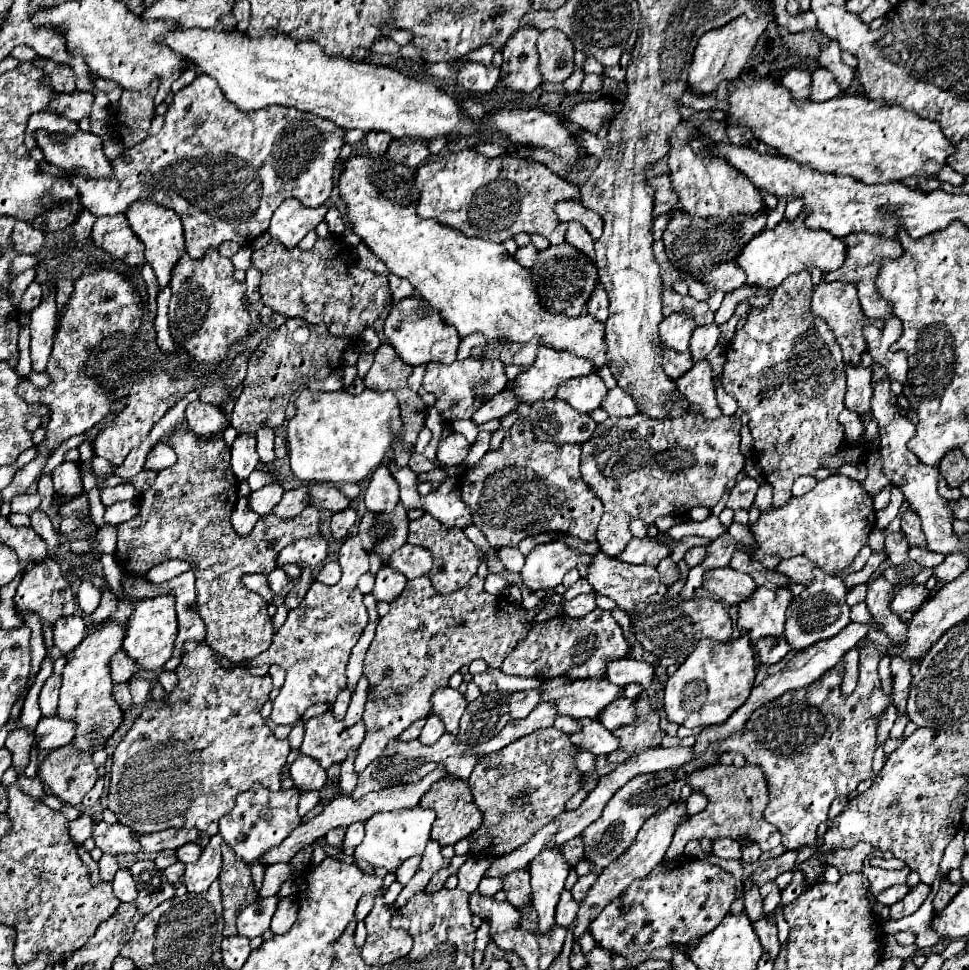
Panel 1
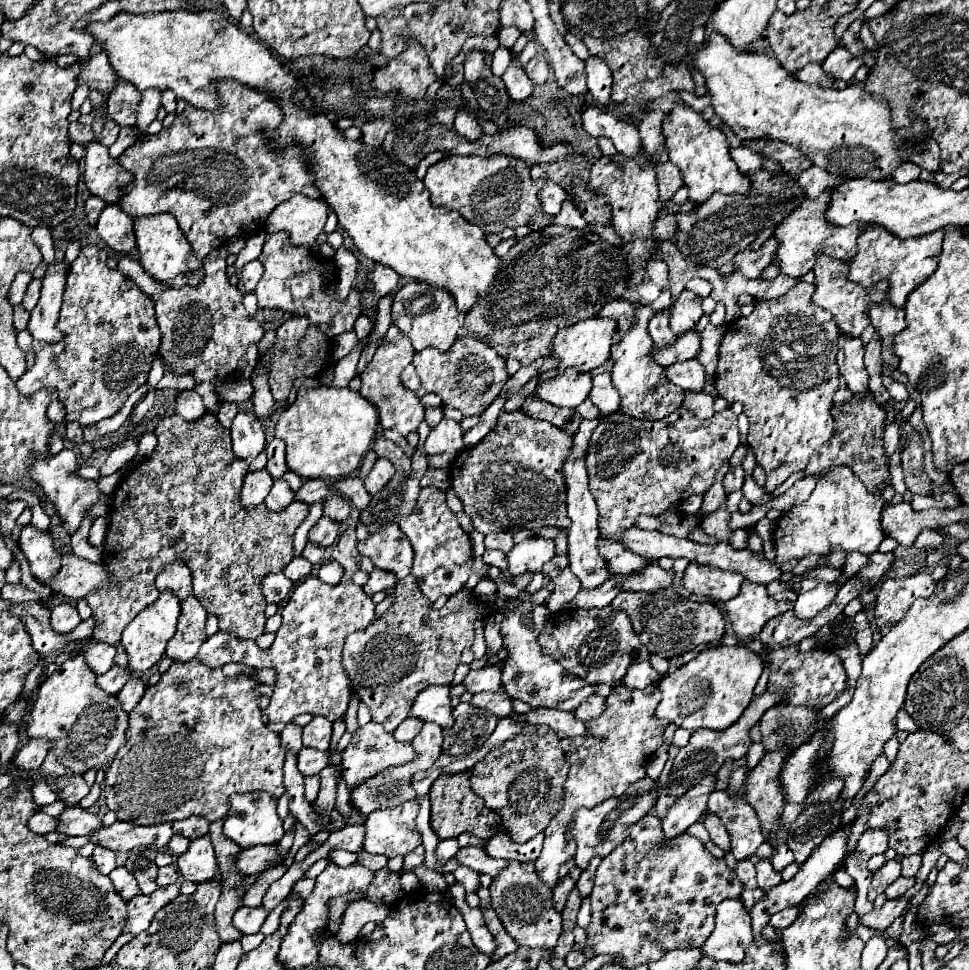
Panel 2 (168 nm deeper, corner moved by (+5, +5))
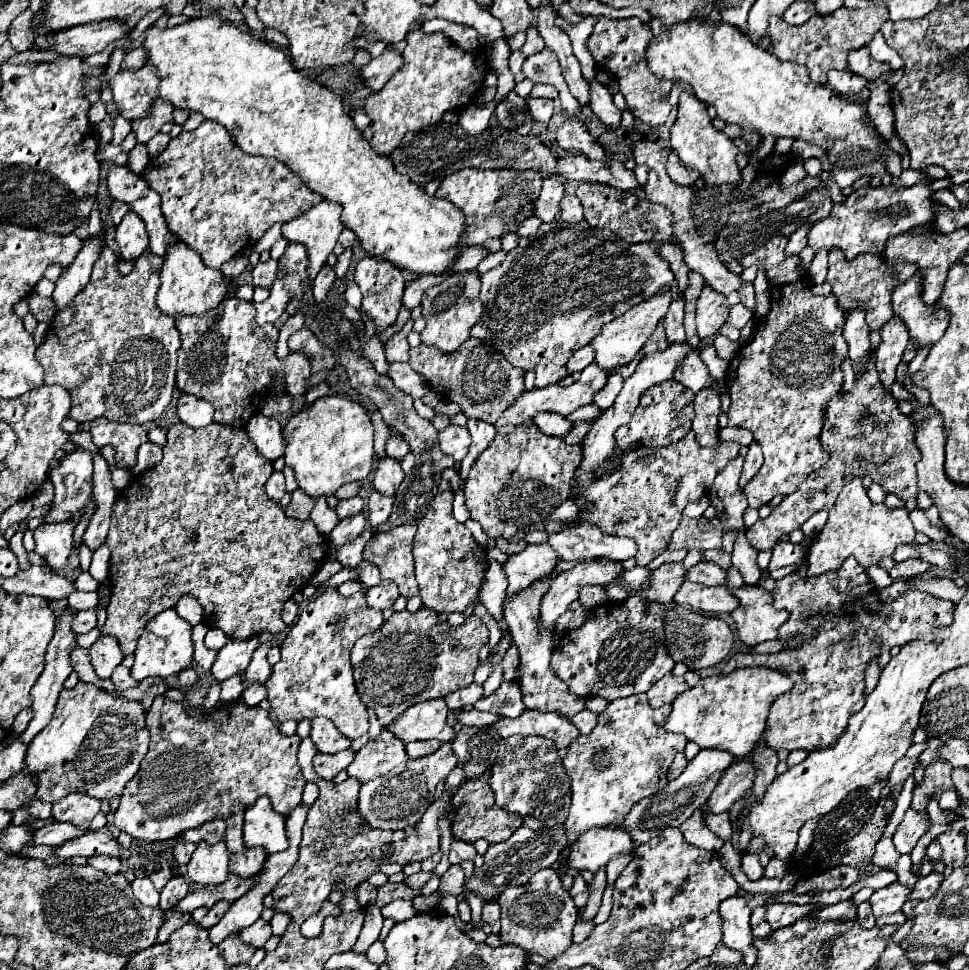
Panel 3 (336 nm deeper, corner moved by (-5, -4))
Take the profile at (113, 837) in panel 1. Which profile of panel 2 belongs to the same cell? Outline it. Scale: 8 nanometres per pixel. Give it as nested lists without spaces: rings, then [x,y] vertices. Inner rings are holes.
[[[65,807],[65,811],[59,815],[59,833],[65,835],[85,835],[93,837],[99,829],[103,829],[103,823],[99,817],[87,809],[81,807]]]

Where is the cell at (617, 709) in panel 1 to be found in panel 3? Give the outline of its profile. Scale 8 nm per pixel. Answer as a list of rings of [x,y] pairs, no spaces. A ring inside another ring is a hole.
[[[581,710],[579,714],[575,714],[575,718],[571,718],[571,722],[579,728],[581,734],[589,734],[597,724],[597,716],[589,710]]]

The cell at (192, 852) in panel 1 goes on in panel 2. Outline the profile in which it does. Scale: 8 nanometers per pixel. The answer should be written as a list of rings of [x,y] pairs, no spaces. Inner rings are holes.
[[[177,835],[177,837],[173,837],[171,841],[169,841],[169,853],[171,855],[175,855],[175,857],[179,857],[181,853],[185,853],[187,851],[187,847],[189,847],[189,839],[187,837],[181,837],[181,835]]]

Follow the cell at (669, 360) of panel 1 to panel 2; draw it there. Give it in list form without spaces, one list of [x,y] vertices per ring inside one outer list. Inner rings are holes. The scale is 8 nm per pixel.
[[[669,311],[655,313],[655,317],[649,321],[649,335],[655,343],[655,349],[663,351],[665,347],[671,347],[677,337],[673,337],[669,329]]]

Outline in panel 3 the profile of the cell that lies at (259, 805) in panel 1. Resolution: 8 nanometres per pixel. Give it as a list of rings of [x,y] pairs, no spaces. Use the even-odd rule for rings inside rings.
[[[267,796],[257,798],[257,802],[245,810],[243,840],[245,846],[265,848],[269,854],[281,852],[289,846],[285,836],[285,816],[271,808]]]

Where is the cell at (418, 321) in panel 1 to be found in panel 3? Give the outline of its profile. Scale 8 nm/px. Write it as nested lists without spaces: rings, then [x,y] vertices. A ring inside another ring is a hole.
[[[475,270],[463,272],[463,274],[453,274],[445,282],[431,286],[423,294],[423,302],[421,302],[423,318],[427,320],[427,326],[421,332],[421,340],[425,344],[437,346],[441,352],[455,352],[469,338],[469,330],[481,318],[483,304],[479,300],[479,288],[481,288],[481,280]]]

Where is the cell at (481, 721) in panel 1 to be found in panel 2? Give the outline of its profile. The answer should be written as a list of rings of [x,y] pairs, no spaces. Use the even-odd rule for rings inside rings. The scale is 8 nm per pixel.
[[[459,703],[453,709],[453,719],[455,725],[443,731],[443,749],[451,755],[461,755],[483,745],[497,725],[497,715],[471,703]]]

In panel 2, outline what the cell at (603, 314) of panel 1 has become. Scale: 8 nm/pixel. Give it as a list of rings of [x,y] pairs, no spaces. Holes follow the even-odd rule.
[[[613,299],[609,303],[605,303],[601,307],[601,311],[595,317],[607,317],[617,321],[619,329],[629,329],[629,325],[633,325],[633,303],[625,301],[625,299]]]

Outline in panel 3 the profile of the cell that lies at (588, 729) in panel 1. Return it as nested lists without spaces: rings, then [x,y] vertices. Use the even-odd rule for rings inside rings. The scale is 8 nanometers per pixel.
[[[525,710],[519,718],[499,718],[493,724],[501,738],[521,734],[521,736],[541,736],[551,740],[557,748],[567,748],[577,736],[573,722],[559,714],[543,714],[537,710]]]

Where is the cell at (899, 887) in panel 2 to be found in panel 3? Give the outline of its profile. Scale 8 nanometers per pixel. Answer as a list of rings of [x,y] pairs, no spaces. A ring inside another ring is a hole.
[[[931,872],[931,874],[919,878],[913,892],[909,894],[909,900],[927,900],[927,898],[931,898],[937,892],[941,882],[943,882],[943,874],[937,874],[937,872]]]

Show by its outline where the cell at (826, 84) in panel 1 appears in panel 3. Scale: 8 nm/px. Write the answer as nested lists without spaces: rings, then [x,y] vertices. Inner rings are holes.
[[[865,46],[865,48],[859,48],[849,54],[849,70],[859,76],[865,76],[867,80],[877,80],[883,72],[889,70],[889,66],[871,58],[869,48]]]

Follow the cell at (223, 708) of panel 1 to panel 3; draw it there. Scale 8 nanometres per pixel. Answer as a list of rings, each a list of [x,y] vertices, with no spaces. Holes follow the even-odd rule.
[[[195,686],[185,694],[187,702],[175,702],[165,696],[153,700],[147,712],[147,730],[151,732],[151,746],[147,756],[141,762],[139,774],[127,784],[119,808],[113,816],[113,824],[117,830],[131,834],[137,840],[147,842],[163,842],[177,838],[185,830],[197,828],[203,822],[209,822],[219,814],[227,818],[231,806],[235,802],[243,802],[247,808],[259,798],[269,796],[275,812],[287,816],[291,808],[301,802],[301,794],[305,788],[305,778],[297,764],[297,750],[301,738],[297,734],[285,736],[279,732],[275,722],[269,718],[269,712],[261,706],[247,706],[243,700],[235,700],[219,706],[203,716],[203,720],[195,720],[187,712],[187,704],[201,708],[201,702],[207,694],[205,686]]]

